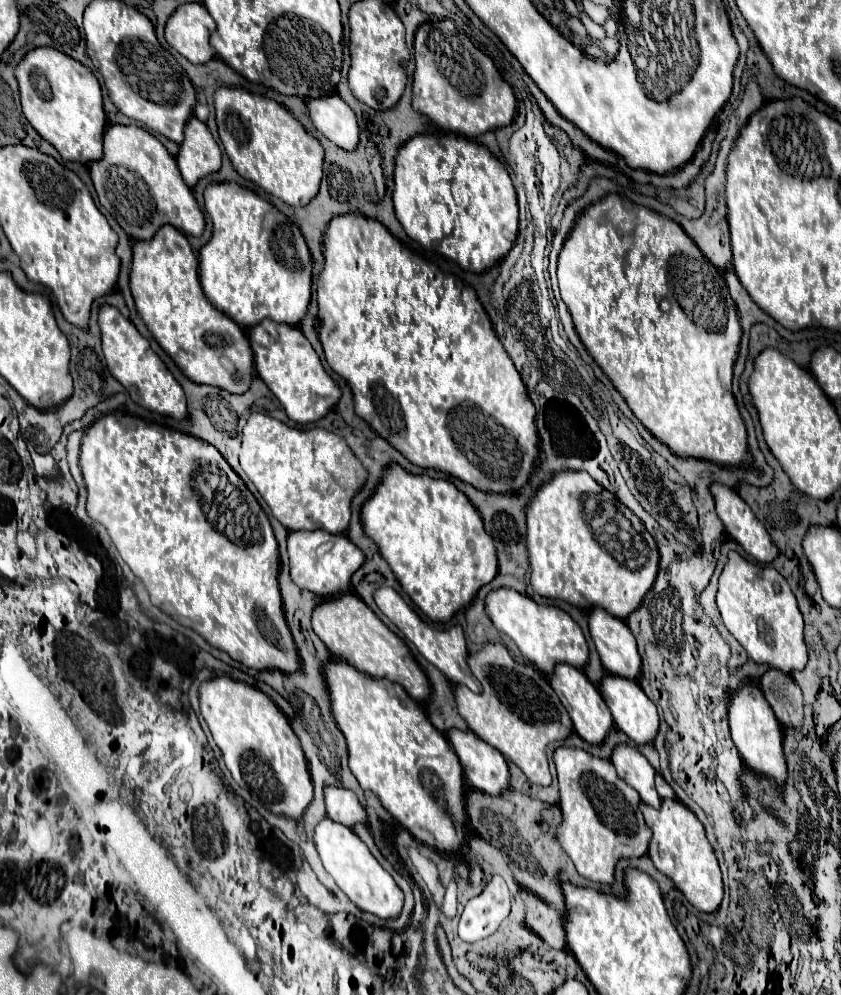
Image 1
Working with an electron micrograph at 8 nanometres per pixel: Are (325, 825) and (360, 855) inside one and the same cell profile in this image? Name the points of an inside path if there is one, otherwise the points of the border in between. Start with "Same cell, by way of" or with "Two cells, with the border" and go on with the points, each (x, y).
Same cell, by way of (341, 842)

